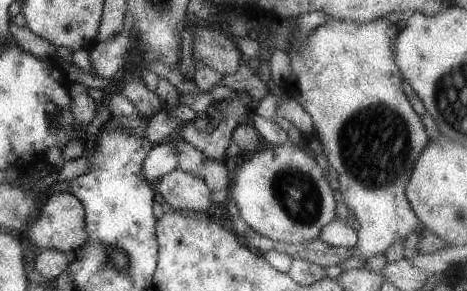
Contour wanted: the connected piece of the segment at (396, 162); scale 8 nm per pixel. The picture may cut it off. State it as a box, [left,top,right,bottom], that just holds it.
[284,16,429,261]

